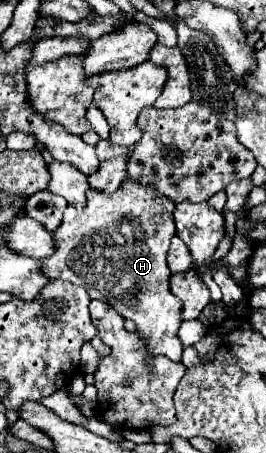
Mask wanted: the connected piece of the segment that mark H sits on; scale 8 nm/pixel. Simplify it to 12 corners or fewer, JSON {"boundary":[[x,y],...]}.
{"boundary":[[132,180],[64,210],[44,274],[180,362],[172,200]]}

